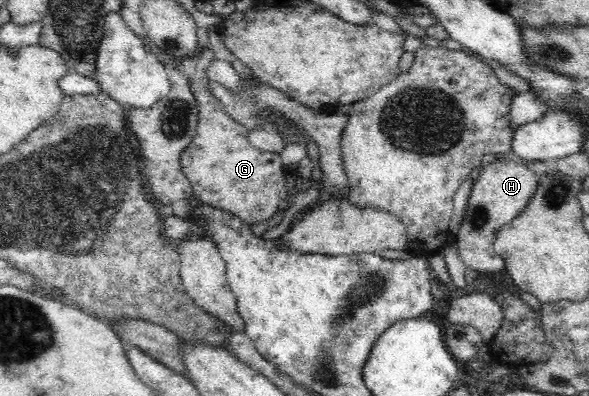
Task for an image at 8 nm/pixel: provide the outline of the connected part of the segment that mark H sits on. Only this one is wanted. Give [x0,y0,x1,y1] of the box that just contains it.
[455,158,540,278]

